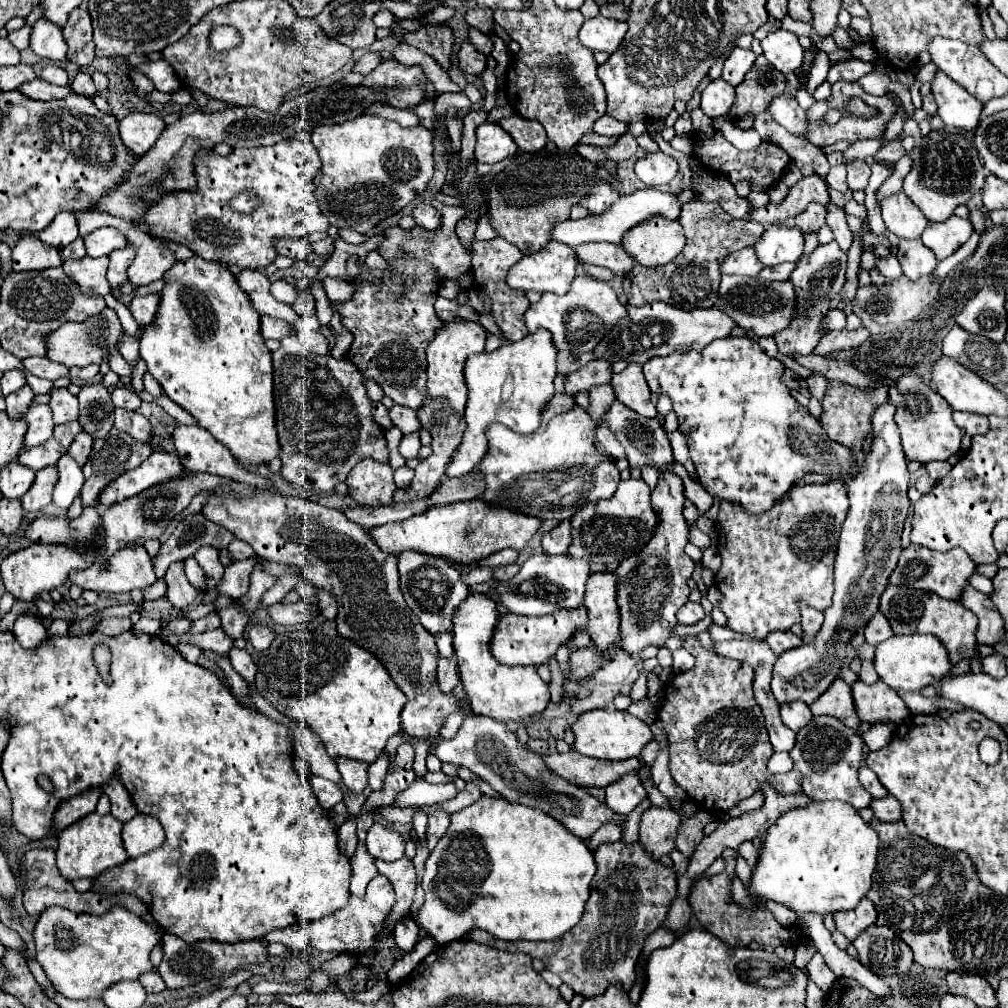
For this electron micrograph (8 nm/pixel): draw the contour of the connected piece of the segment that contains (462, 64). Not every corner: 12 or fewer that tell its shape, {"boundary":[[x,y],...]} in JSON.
{"boundary":[[469,41],[461,43],[457,59],[463,73],[479,75],[485,55]]}

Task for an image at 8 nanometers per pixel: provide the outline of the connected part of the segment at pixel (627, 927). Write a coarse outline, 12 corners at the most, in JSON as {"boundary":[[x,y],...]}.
{"boundary":[[599,845],[579,925],[559,941],[465,937],[541,959],[583,999],[629,993],[675,869]]}

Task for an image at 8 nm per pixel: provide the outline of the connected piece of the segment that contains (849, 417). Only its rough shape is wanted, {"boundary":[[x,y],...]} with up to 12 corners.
{"boundary":[[829,381],[821,425],[860,463],[887,387]]}

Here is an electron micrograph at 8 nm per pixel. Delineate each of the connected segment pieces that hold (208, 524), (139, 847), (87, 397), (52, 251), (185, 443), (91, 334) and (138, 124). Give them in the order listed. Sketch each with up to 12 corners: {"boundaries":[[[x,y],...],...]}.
{"boundaries":[[[203,513],[187,515],[161,545],[159,579],[203,545],[225,549],[233,533]],[[135,815],[123,825],[123,845],[131,859],[165,843],[161,823]],[[85,385],[79,423],[93,439],[109,435],[115,407],[109,391]],[[31,235],[13,249],[13,271],[61,265],[59,249]],[[179,425],[173,443],[191,473],[231,477],[267,489],[211,433]],[[111,309],[47,333],[47,359],[71,367],[107,361],[119,377],[123,327]],[[131,113],[119,121],[121,141],[135,159],[155,145],[163,119]]]}

